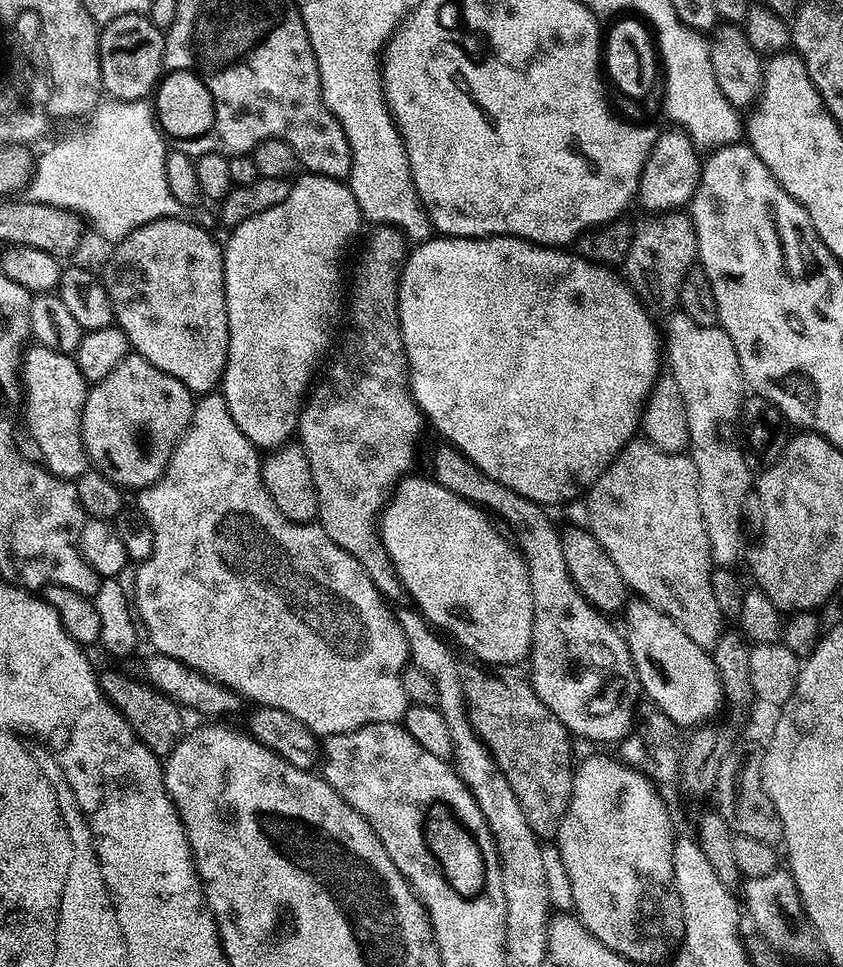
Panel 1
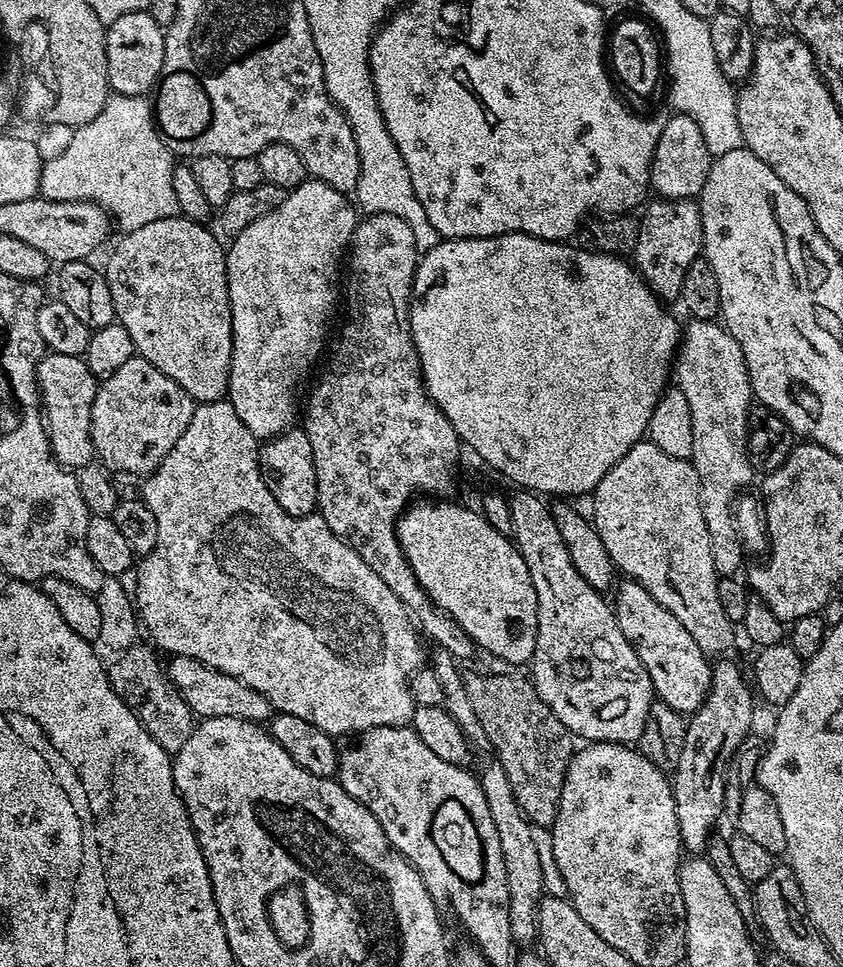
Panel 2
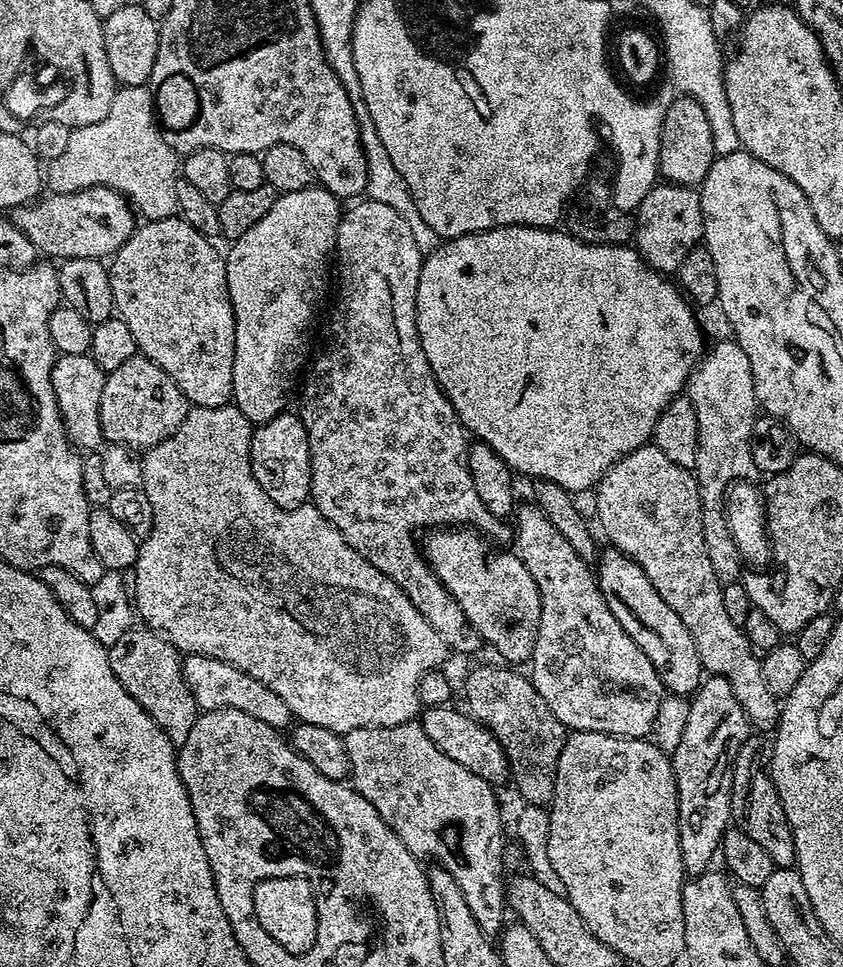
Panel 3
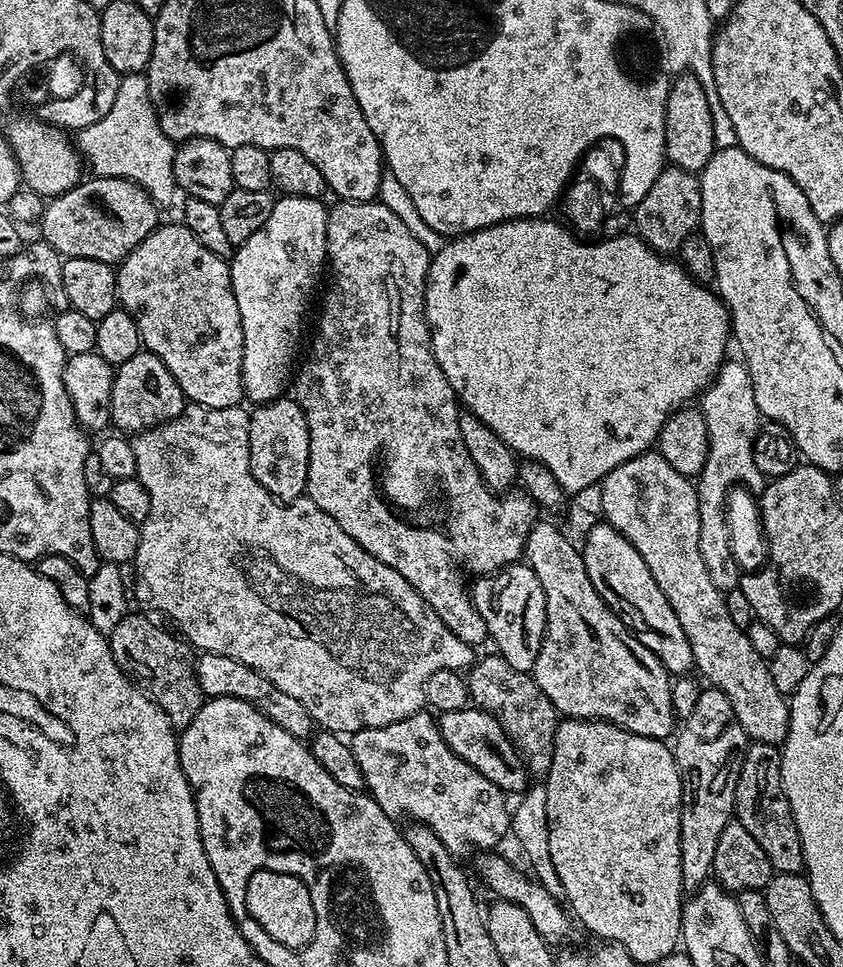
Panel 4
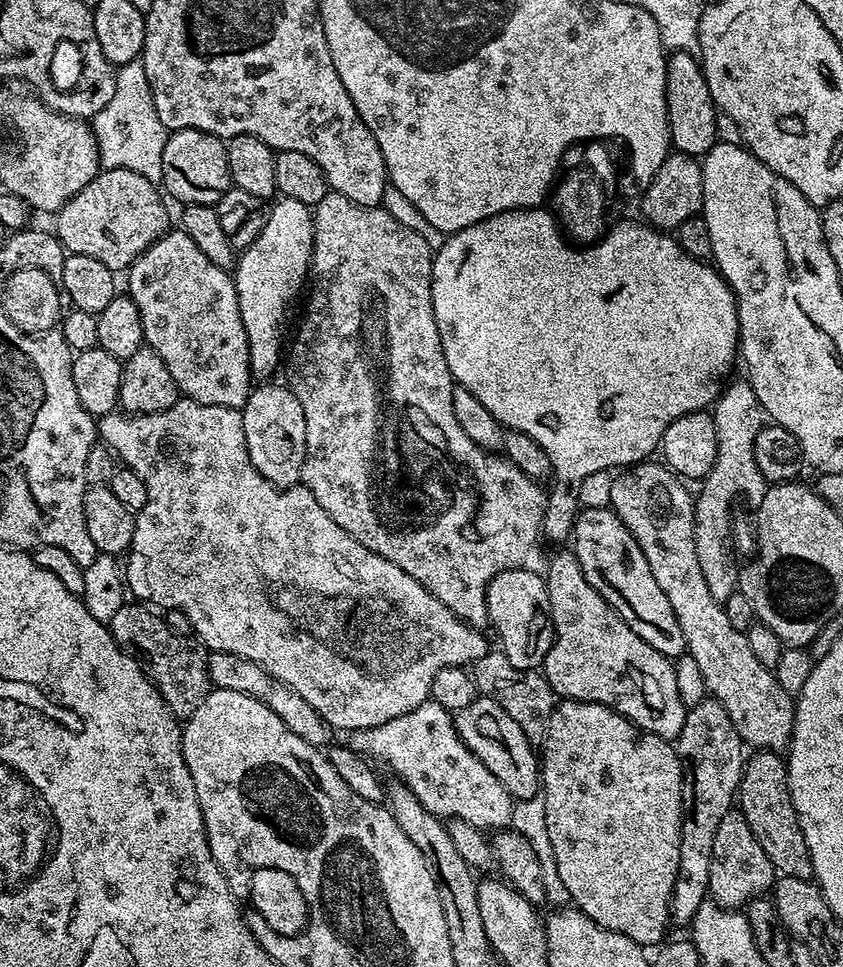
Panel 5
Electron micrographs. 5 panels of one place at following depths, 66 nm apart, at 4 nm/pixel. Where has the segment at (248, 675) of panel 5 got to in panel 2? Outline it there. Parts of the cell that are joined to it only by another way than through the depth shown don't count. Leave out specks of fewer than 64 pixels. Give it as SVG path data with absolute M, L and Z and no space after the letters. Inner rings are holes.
M172 656L166 664L166 675L173 688L179 690L186 706L190 706L193 717L209 720L210 718L242 718L257 722L271 721L274 709L271 702L258 690L246 686L238 678L226 674L222 670L214 670L198 658L189 656Z

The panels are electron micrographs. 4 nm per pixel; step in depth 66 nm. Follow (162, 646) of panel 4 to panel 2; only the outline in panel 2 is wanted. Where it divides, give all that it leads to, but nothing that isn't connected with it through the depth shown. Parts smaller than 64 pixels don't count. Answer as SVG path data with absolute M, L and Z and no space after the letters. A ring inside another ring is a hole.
M136 642L131 648L121 651L109 668L107 665L108 686L116 693L116 699L123 700L140 719L141 729L148 733L156 747L174 754L186 746L186 738L190 738L194 727L194 717L182 694L172 687L162 667L162 660L160 664L155 656L157 653L151 647L143 648L141 644Z

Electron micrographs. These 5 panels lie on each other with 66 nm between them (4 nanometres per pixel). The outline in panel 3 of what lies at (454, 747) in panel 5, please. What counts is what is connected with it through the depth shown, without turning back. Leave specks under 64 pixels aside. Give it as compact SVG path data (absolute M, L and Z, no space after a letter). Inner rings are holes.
M409 722L389 728L359 728L343 733L342 739L352 767L351 787L355 788L358 794L362 794L362 798L366 798L366 802L370 802L370 806L374 806L374 810L378 810L378 814L388 823L390 830L394 830L394 834L398 834L398 838L402 838L402 842L416 857L429 856L432 862L452 875L454 882L458 882L458 886L466 898L466 906L470 906L474 918L478 918L478 926L482 926L482 930L488 937L495 937L506 924L506 920L504 920L504 914L506 915L506 873L504 874L504 824L500 821L500 804L496 801L495 794L492 793L495 792L493 785L478 778L478 774L470 774L470 770L466 770L466 766L458 766L458 762L454 762L454 758L446 758L446 754L442 754L442 750L438 750L438 746L434 746L434 742L430 742L430 738L426 738L426 730L419 722Z

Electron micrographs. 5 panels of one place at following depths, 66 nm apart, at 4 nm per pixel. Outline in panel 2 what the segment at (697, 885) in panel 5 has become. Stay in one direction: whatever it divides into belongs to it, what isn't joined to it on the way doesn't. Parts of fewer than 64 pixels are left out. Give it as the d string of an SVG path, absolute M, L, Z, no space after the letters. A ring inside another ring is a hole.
M720 658L712 664L712 681L710 682L710 690L706 694L706 698L700 707L696 709L695 712L691 713L690 719L687 721L688 729L686 730L686 742L682 742L682 754L678 754L678 762L674 766L674 771L671 773L670 779L672 781L672 793L674 794L674 802L676 803L676 813L678 814L678 830L680 831L680 843L682 845L683 851L688 854L700 854L707 849L708 841L713 839L714 832L712 832L712 827L719 822L720 816L725 815L726 809L724 807L724 788L728 784L728 770L730 765L733 763L732 755L737 751L741 751L744 740L753 731L752 728L752 696L754 700L754 692L750 687L749 681L743 680L740 677L740 668L732 660L724 660L728 658Z

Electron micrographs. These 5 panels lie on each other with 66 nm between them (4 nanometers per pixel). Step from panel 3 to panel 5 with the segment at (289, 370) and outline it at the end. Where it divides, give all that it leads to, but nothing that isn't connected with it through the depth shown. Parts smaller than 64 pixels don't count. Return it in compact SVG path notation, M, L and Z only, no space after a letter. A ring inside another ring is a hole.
M294 198L277 199L269 207L262 234L254 238L249 248L239 253L236 261L234 279L238 310L242 310L242 326L246 326L252 374L260 382L267 381L271 377L268 375L279 364L281 367L282 353L286 348L284 331L288 328L288 315L292 312L292 303L299 298L300 291L302 296L310 280L314 246L312 214L313 209L309 205L294 202Z

